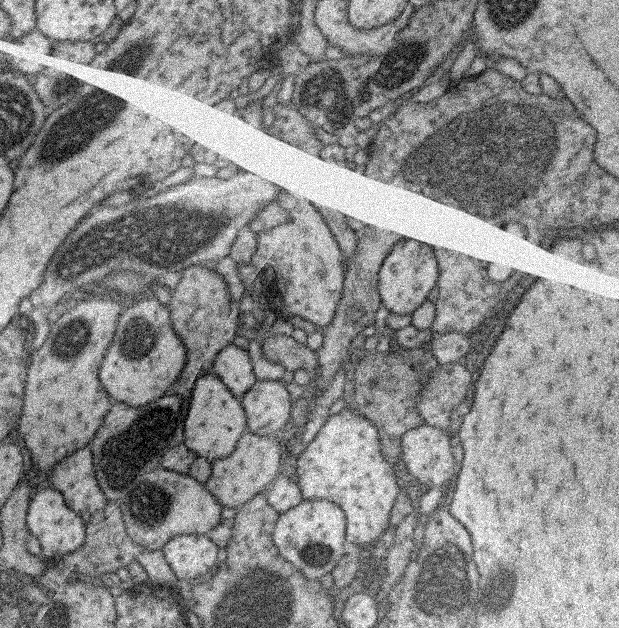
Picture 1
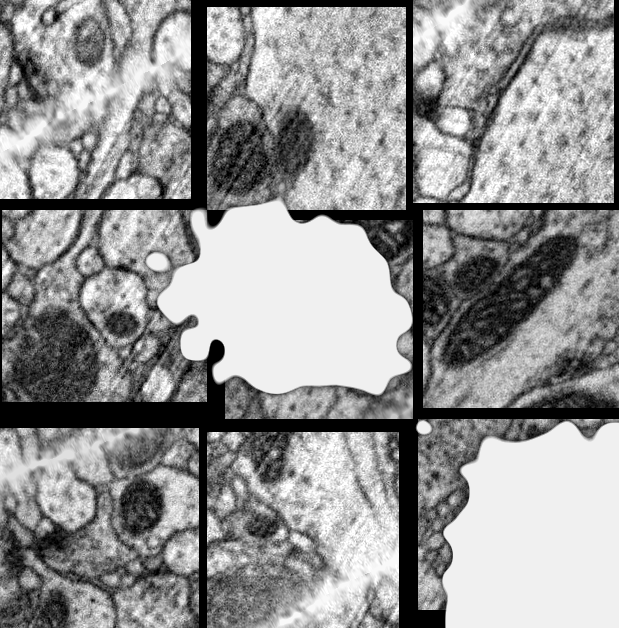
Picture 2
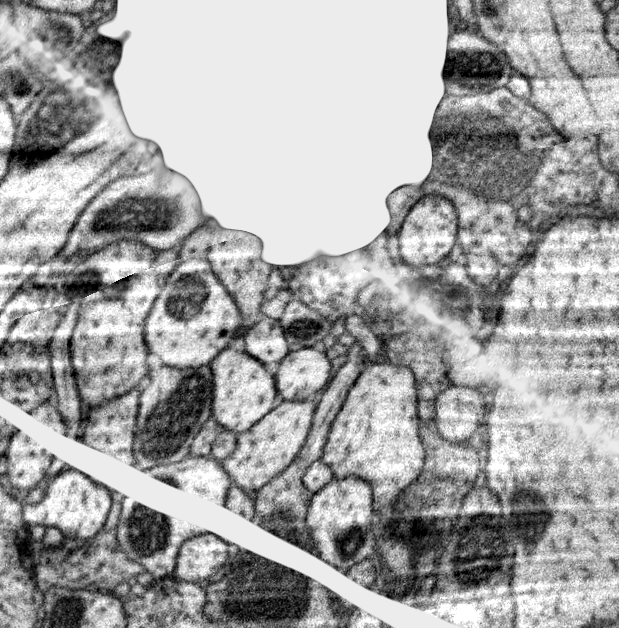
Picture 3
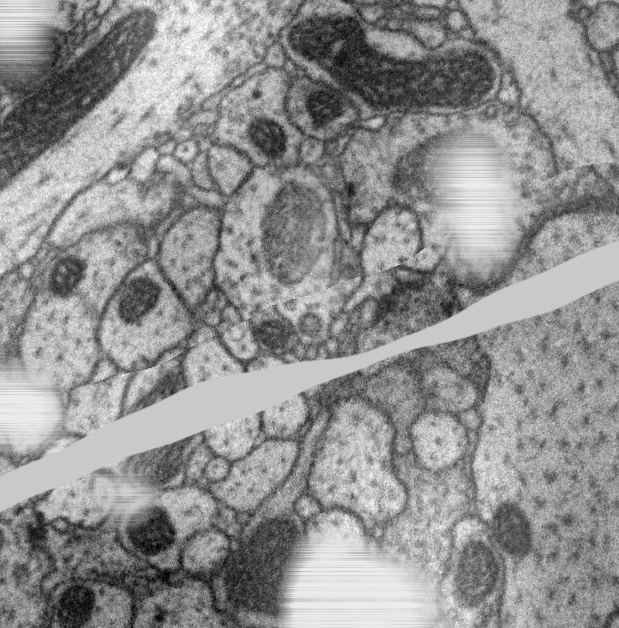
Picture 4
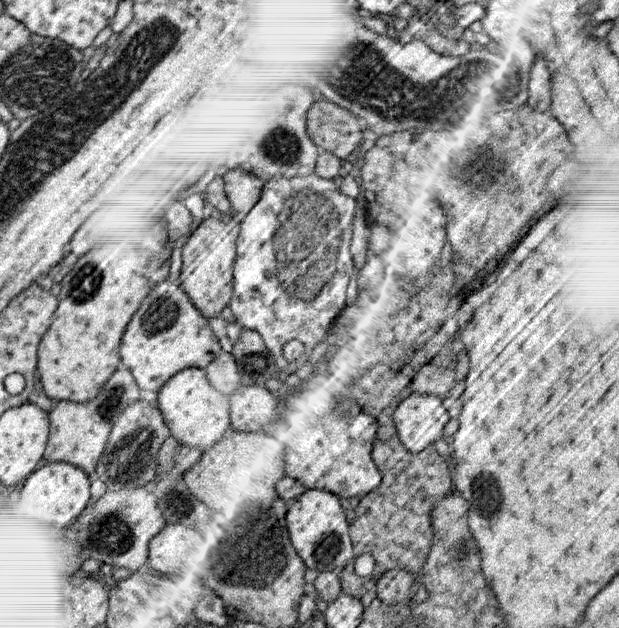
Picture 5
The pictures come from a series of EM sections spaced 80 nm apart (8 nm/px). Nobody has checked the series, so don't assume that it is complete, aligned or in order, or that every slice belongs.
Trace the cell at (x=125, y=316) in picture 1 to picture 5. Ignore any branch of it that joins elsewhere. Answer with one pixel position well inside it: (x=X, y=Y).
(x=167, y=334)

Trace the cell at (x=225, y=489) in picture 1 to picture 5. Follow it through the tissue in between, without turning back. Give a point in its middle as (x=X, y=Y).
(x=240, y=458)

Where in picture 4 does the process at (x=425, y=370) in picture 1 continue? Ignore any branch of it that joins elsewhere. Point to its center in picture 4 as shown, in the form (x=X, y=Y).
(x=397, y=390)

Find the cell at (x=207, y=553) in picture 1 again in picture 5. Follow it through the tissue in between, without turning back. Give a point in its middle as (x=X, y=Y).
(x=173, y=548)

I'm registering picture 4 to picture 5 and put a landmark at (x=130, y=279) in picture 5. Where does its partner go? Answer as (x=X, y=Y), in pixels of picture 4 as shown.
(x=112, y=262)

